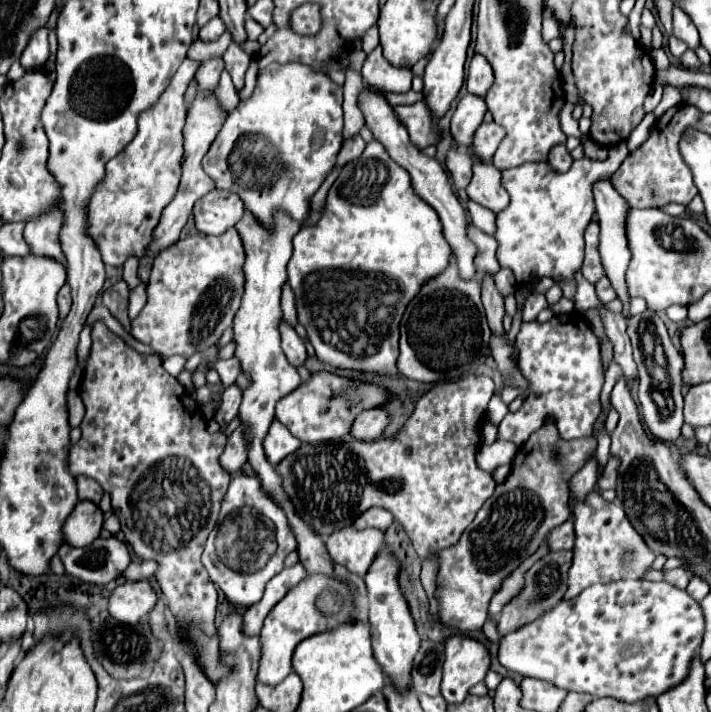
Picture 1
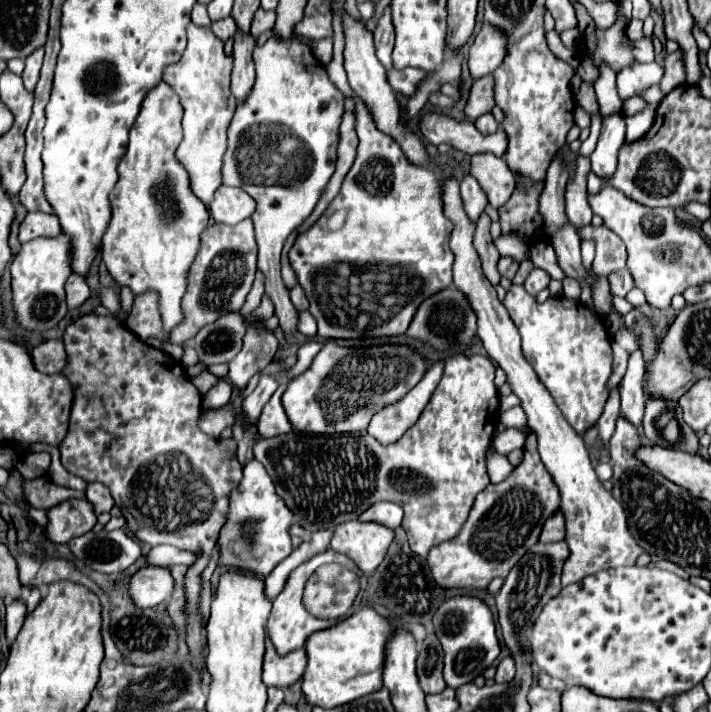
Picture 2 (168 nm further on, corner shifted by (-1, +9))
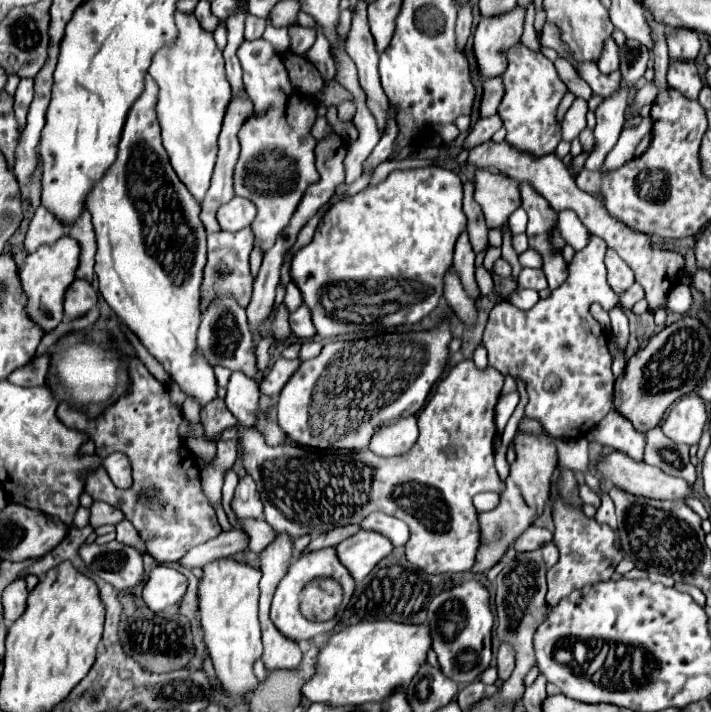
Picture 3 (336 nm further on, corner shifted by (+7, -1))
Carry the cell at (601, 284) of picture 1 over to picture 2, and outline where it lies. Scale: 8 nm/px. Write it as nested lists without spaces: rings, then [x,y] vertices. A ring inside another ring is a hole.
[[[618,270],[618,272],[614,272],[614,274],[610,274],[608,276],[610,278],[610,288],[612,288],[612,294],[616,294],[616,296],[626,296],[636,284],[634,284],[634,278],[632,278],[632,274],[628,272],[628,270]]]

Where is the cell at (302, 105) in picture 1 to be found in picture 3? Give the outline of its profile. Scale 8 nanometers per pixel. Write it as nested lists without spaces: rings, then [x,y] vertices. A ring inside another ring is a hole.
[[[244,40],[238,58],[254,112],[244,120],[238,132],[240,156],[234,168],[234,194],[248,198],[258,208],[250,228],[254,234],[254,246],[266,252],[290,224],[306,188],[312,182],[318,182],[314,154],[316,138],[310,132],[318,114],[314,102],[292,86],[282,58],[266,40]]]

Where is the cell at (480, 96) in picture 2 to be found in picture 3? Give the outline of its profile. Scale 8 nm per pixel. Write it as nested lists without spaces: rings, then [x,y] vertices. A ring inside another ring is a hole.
[[[488,78],[482,82],[482,100],[480,100],[480,118],[484,116],[492,116],[496,114],[498,106],[500,106],[500,100],[504,96],[504,90],[502,90],[502,80],[500,78]]]

